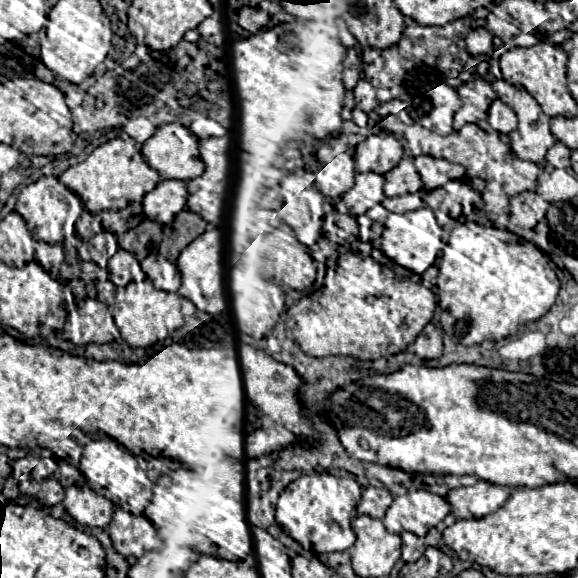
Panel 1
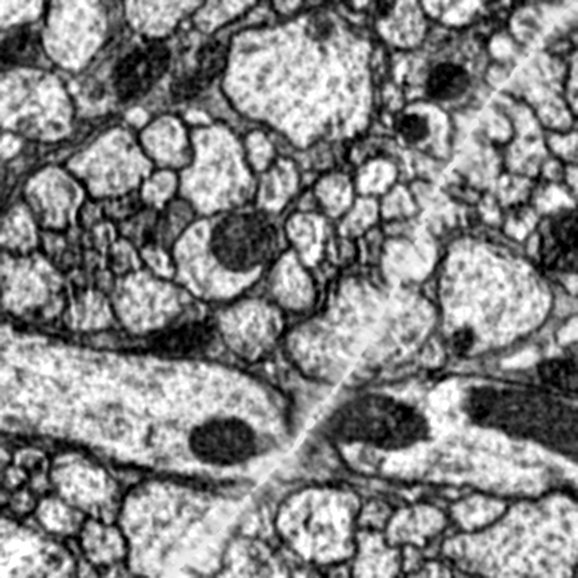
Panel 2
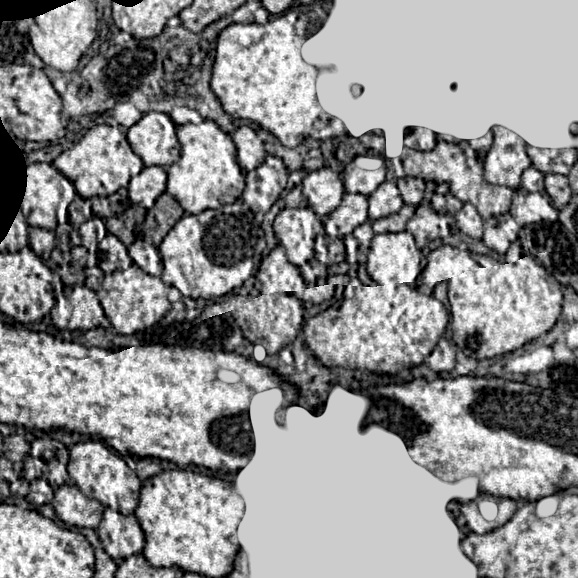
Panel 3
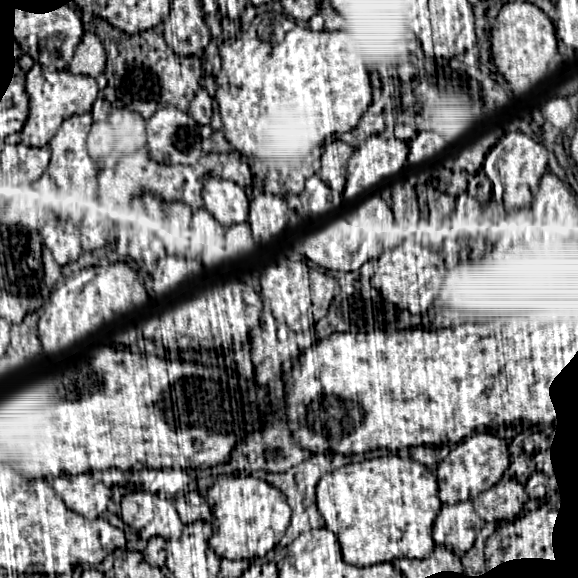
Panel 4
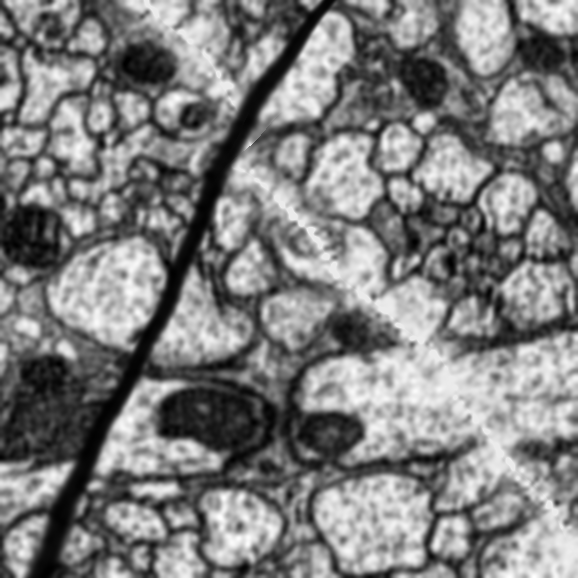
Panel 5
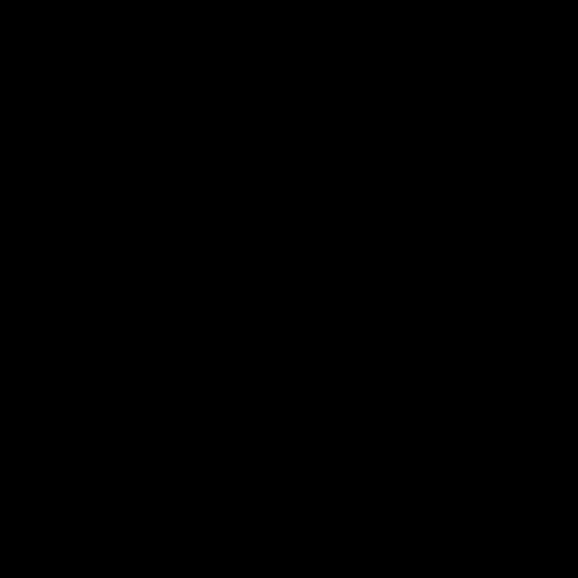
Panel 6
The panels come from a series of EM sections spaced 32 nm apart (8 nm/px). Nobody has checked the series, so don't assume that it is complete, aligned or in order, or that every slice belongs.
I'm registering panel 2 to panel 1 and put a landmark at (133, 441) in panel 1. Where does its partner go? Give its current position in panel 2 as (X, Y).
(104, 451)

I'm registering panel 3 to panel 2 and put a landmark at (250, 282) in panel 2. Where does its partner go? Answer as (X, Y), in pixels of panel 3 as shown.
(239, 279)

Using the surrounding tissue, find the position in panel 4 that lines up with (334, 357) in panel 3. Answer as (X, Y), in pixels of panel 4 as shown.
(233, 334)

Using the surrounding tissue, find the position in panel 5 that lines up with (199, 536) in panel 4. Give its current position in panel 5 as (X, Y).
(187, 542)

